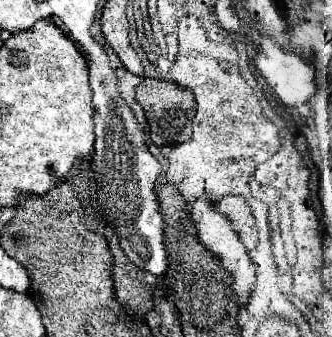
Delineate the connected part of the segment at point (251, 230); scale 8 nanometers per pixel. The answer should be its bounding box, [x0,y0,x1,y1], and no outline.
[219,194,259,252]

